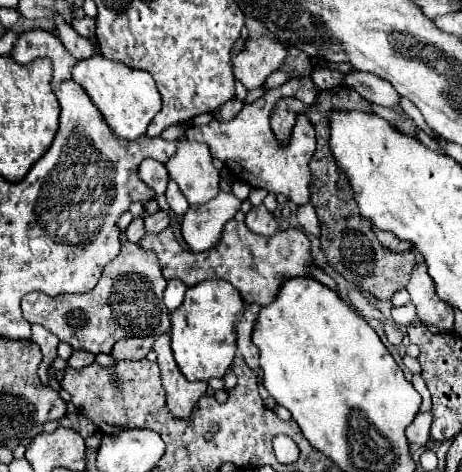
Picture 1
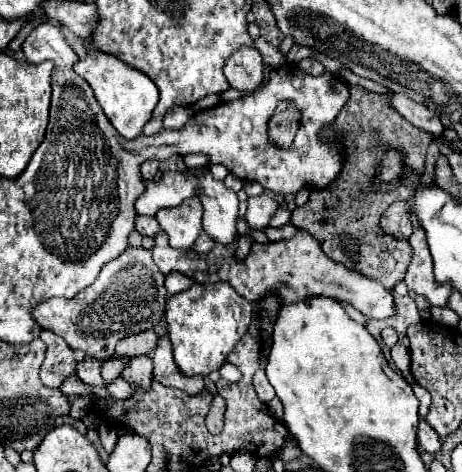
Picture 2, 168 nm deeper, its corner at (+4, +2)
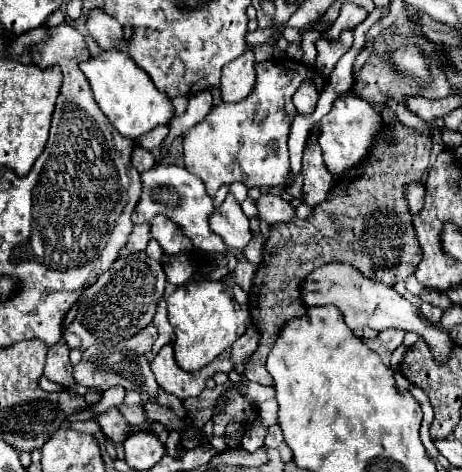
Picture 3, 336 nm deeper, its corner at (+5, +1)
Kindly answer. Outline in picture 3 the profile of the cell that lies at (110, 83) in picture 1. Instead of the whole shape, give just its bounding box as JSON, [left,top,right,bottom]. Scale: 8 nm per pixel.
[79,49,173,139]

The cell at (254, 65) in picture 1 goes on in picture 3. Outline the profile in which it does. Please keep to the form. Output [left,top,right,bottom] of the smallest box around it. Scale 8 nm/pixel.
[221,51,255,103]

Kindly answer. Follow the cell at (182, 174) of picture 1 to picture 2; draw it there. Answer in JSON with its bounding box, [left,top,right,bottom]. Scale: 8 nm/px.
[186,168,238,244]

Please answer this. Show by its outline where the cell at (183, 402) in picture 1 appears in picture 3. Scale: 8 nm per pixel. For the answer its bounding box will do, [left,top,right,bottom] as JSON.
[151,343,233,401]

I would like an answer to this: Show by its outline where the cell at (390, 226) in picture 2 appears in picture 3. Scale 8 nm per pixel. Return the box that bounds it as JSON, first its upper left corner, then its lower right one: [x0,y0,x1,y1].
[405,181,425,215]

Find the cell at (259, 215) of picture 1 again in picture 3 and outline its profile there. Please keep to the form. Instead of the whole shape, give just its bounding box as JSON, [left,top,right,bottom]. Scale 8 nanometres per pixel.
[257,193,295,225]

